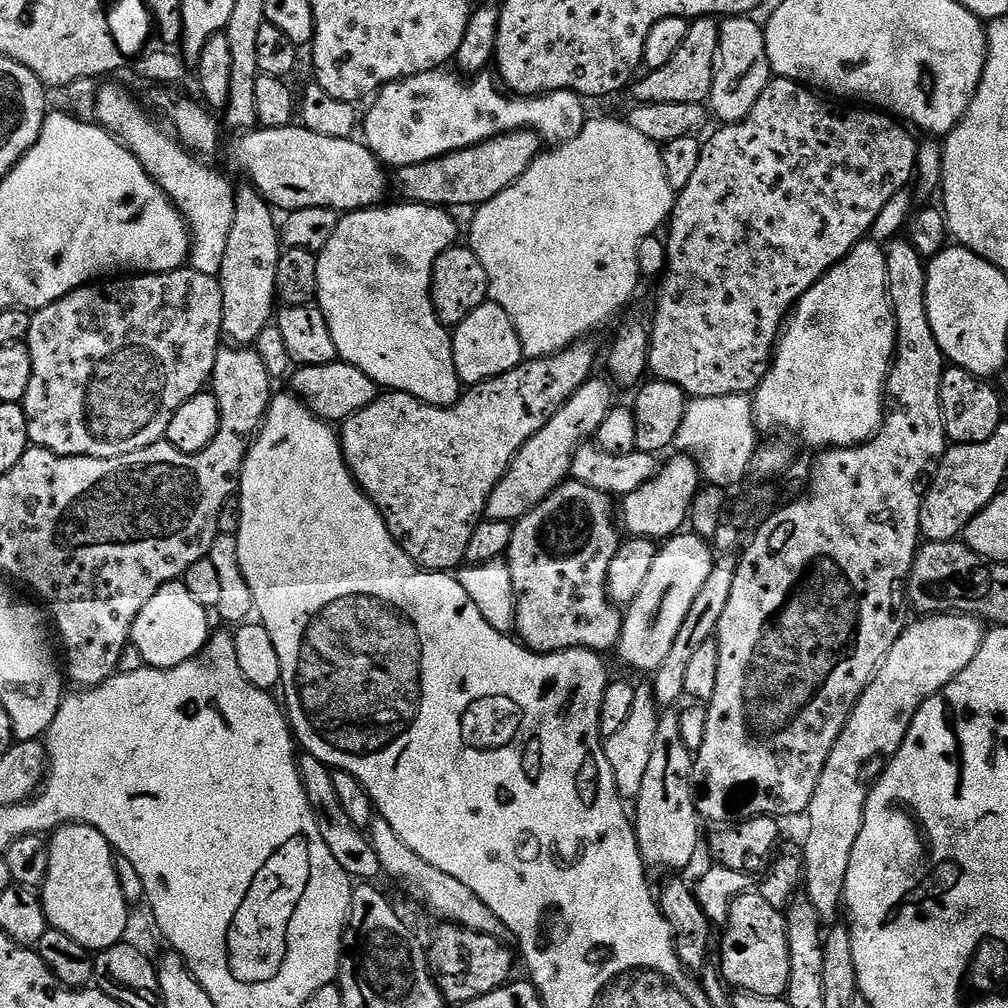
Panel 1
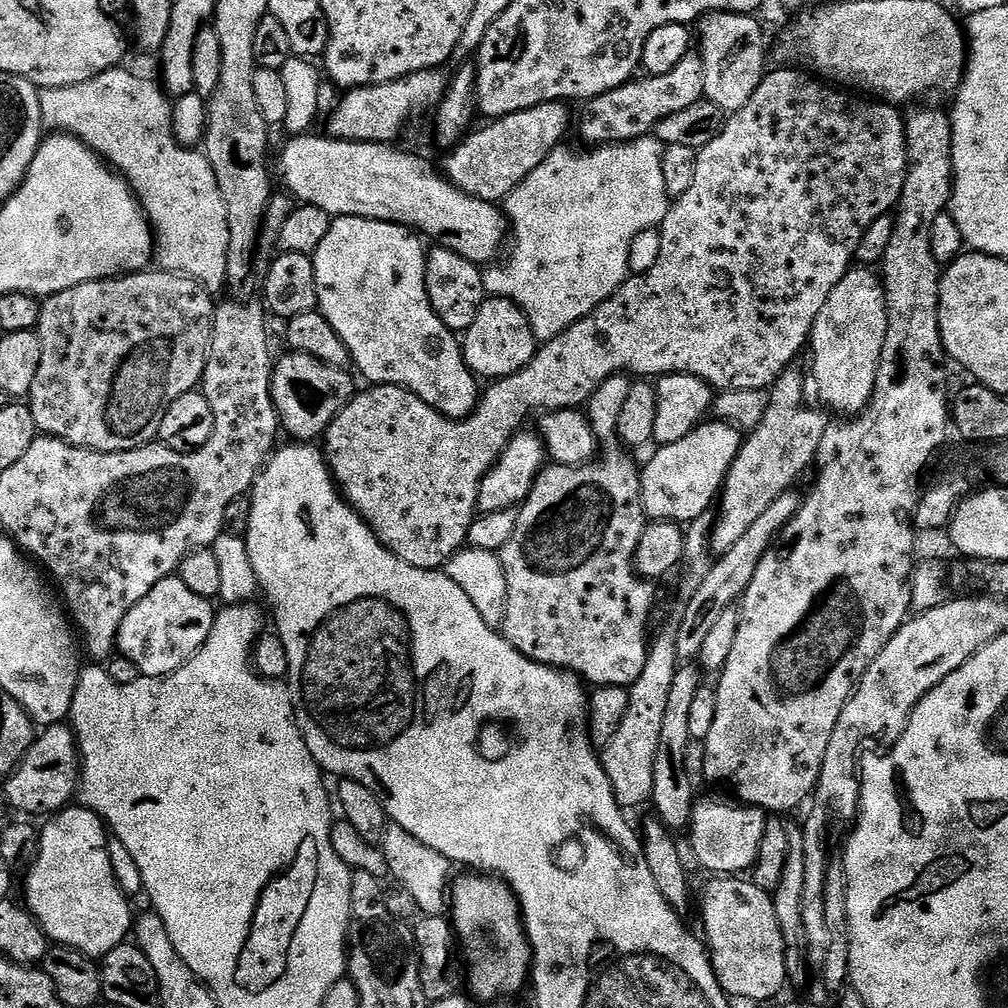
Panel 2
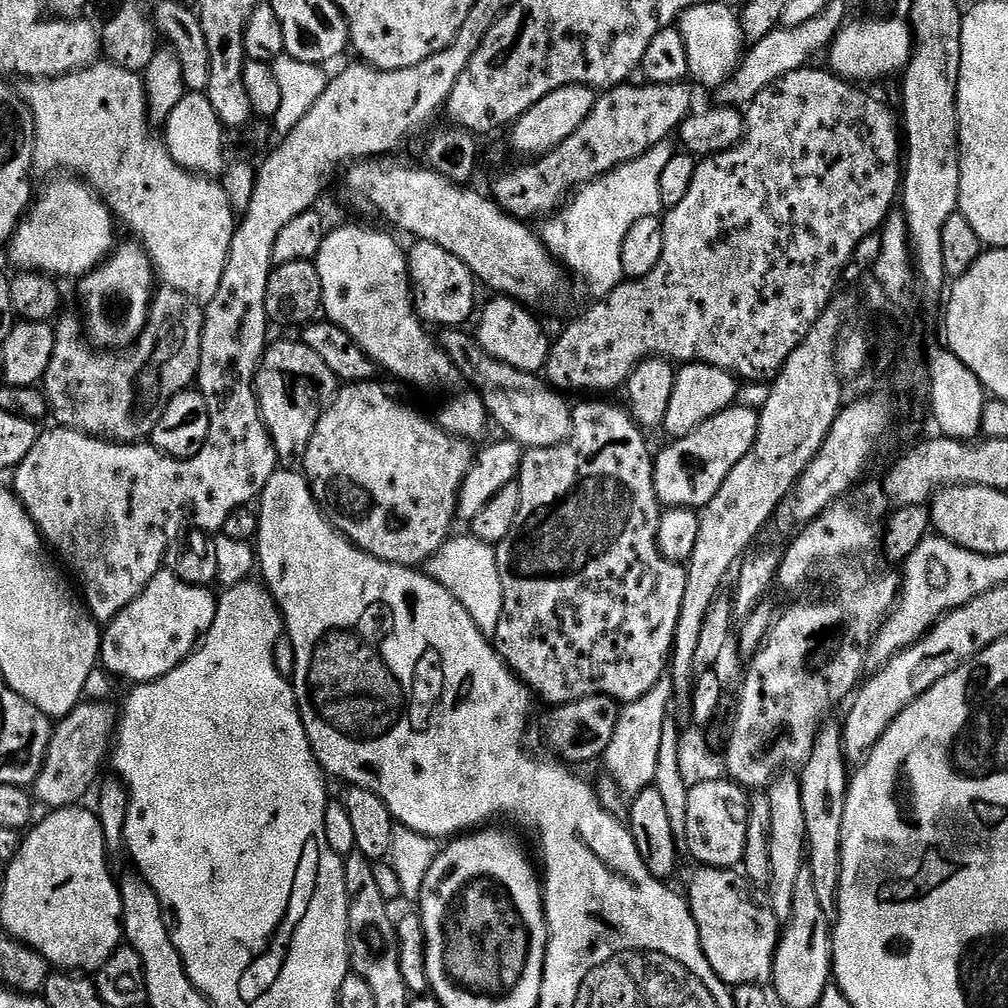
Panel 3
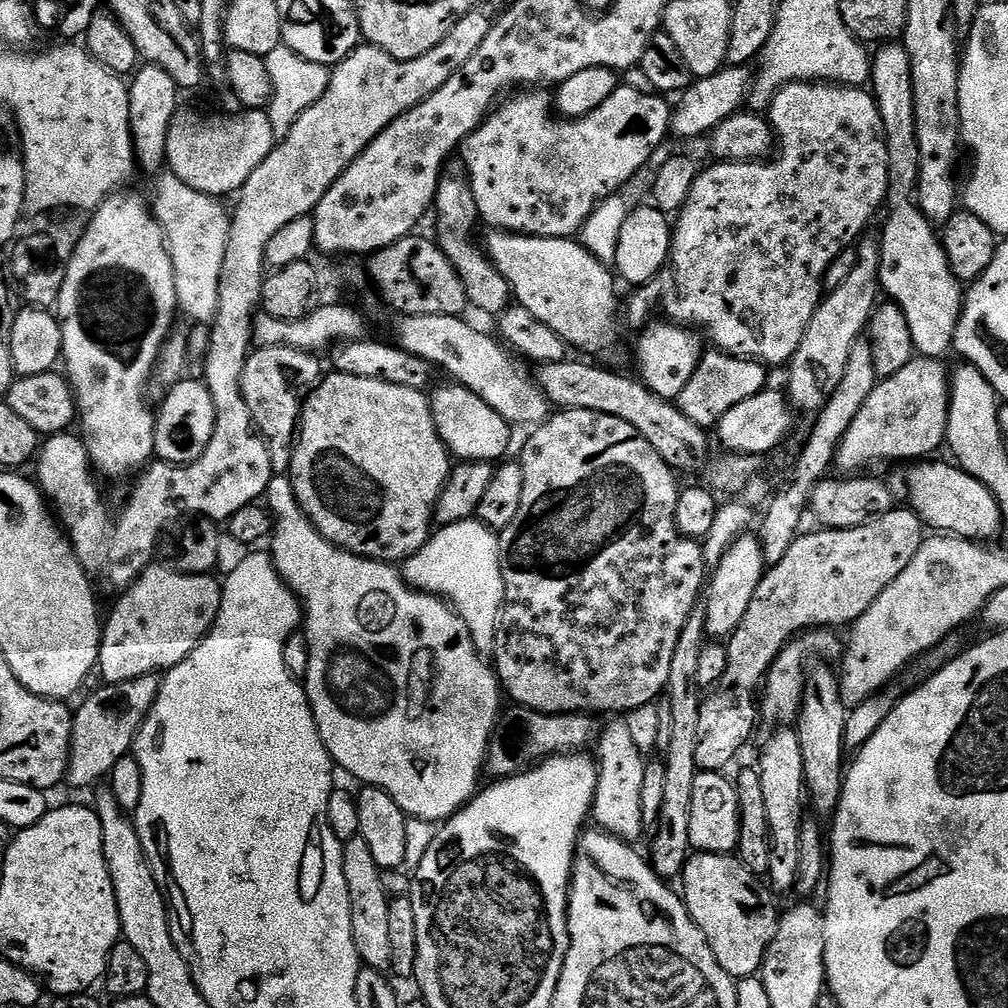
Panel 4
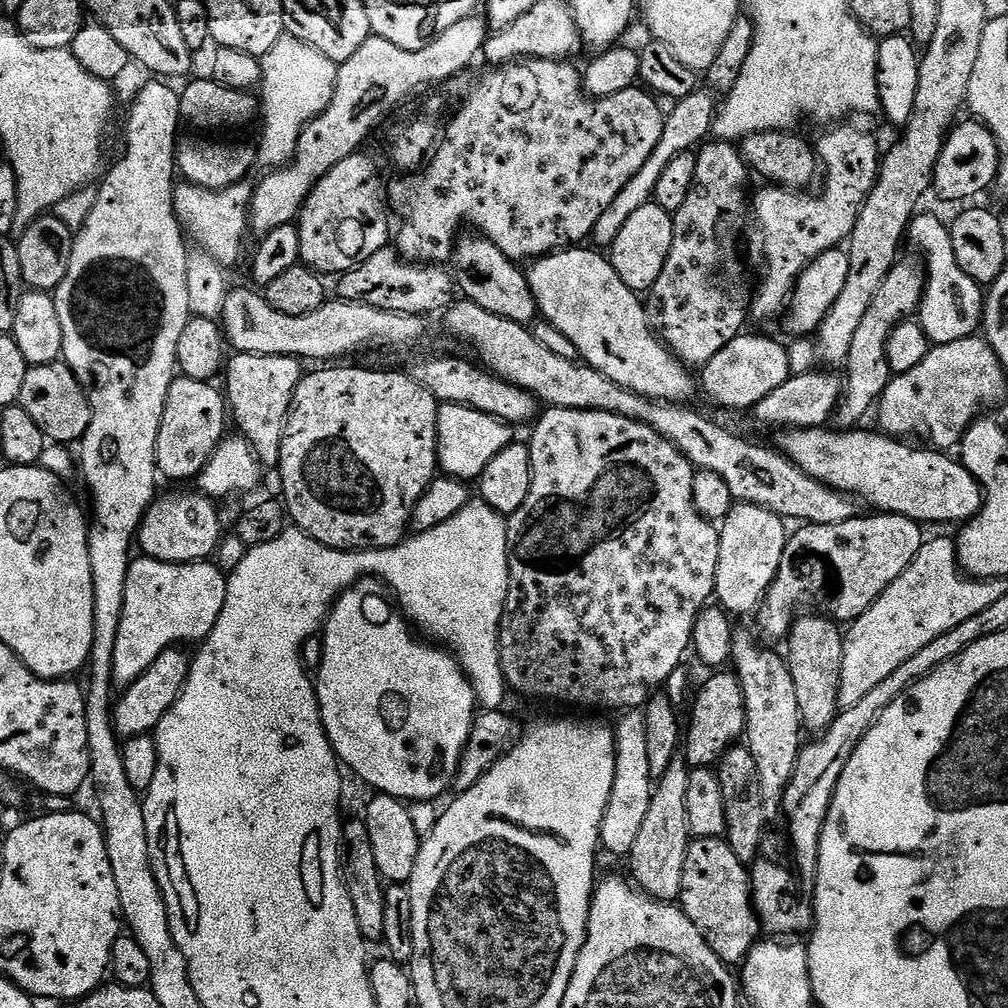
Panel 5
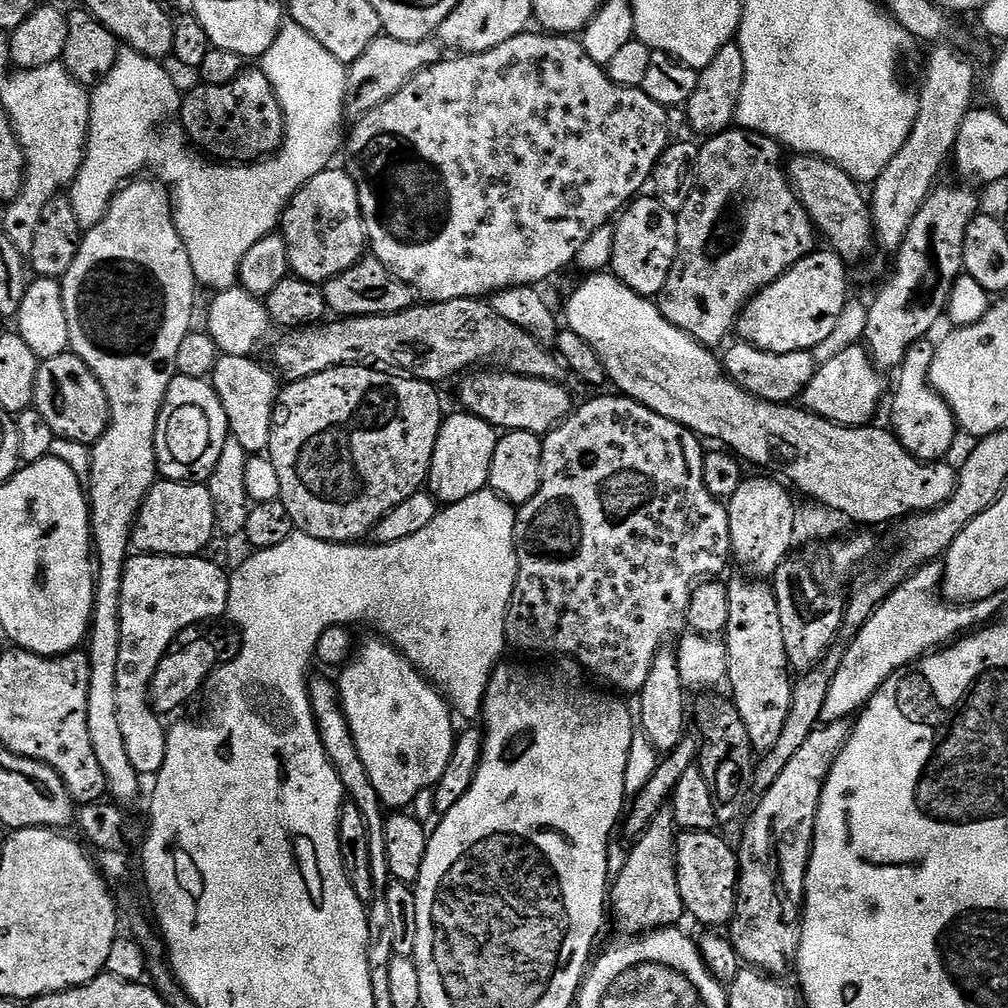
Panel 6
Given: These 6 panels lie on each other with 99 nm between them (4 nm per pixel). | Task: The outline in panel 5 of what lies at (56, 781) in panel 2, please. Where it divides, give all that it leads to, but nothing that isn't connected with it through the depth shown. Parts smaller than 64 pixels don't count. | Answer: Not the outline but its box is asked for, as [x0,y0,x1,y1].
[112,646,190,738]

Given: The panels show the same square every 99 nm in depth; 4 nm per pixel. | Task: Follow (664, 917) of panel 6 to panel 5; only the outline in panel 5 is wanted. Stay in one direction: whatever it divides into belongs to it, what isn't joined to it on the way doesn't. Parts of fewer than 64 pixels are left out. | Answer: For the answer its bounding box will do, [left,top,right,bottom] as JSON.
[630,758,690,902]

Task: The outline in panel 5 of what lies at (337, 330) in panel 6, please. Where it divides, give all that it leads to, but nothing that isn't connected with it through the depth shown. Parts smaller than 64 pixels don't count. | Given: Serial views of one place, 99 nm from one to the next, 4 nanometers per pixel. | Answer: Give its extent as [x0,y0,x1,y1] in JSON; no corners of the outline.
[442,298,862,526]

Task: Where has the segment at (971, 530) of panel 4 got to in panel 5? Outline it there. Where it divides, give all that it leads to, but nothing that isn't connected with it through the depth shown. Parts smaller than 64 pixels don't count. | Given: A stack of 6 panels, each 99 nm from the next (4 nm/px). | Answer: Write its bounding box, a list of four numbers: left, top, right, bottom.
[779,427,982,524]

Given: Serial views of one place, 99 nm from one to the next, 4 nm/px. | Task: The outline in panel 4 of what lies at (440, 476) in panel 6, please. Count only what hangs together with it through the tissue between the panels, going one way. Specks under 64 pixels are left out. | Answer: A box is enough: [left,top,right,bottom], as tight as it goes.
[430,382,513,463]

